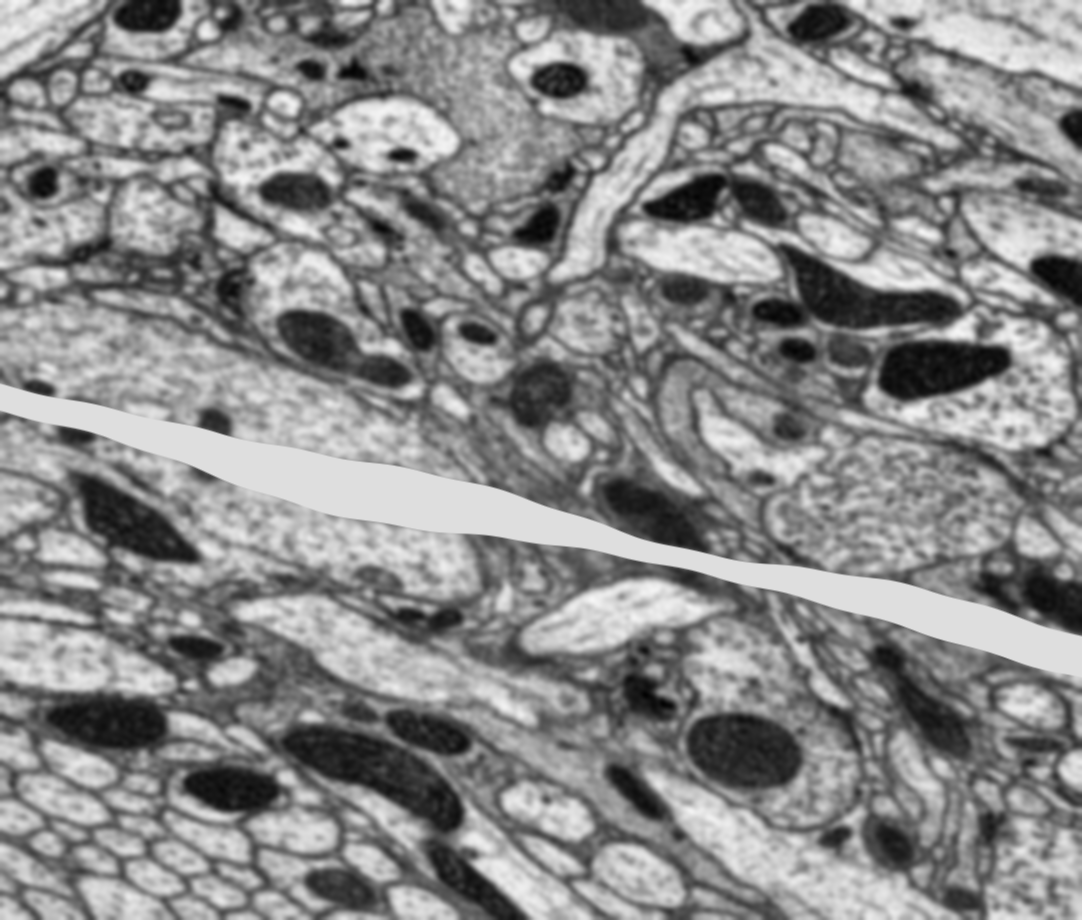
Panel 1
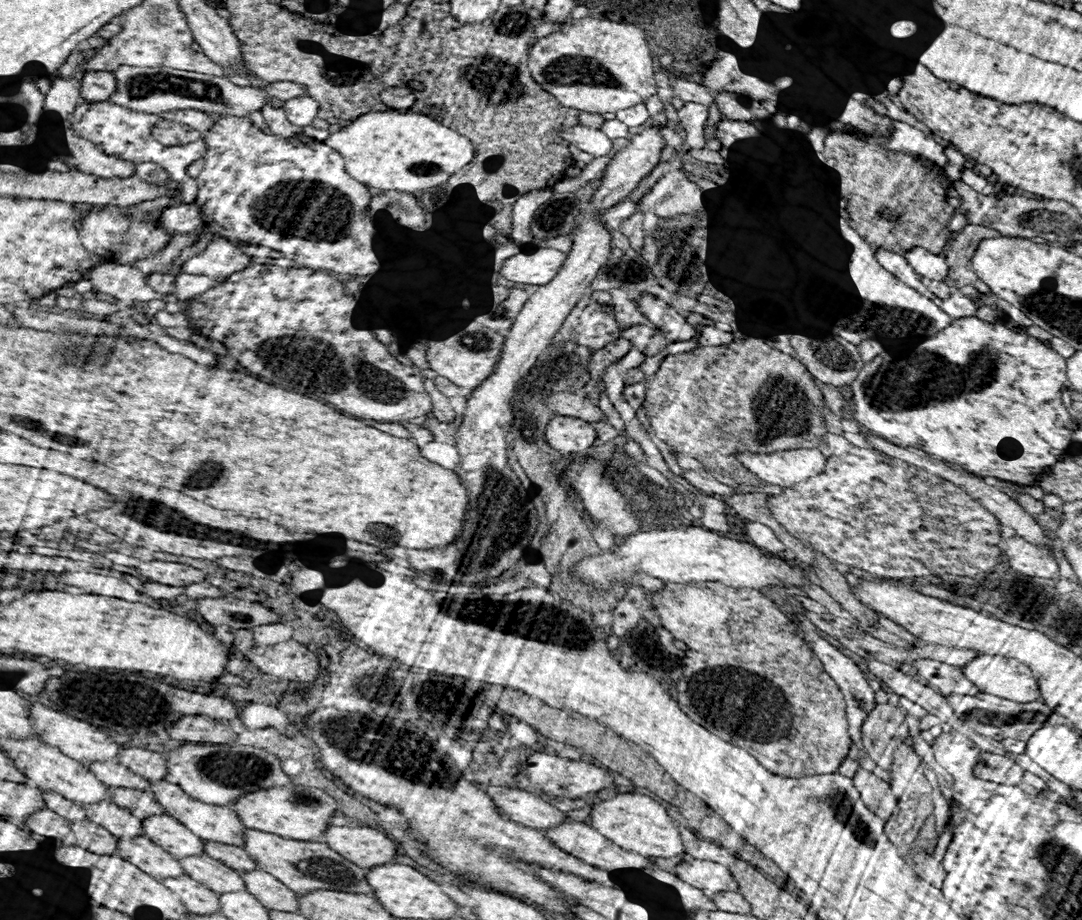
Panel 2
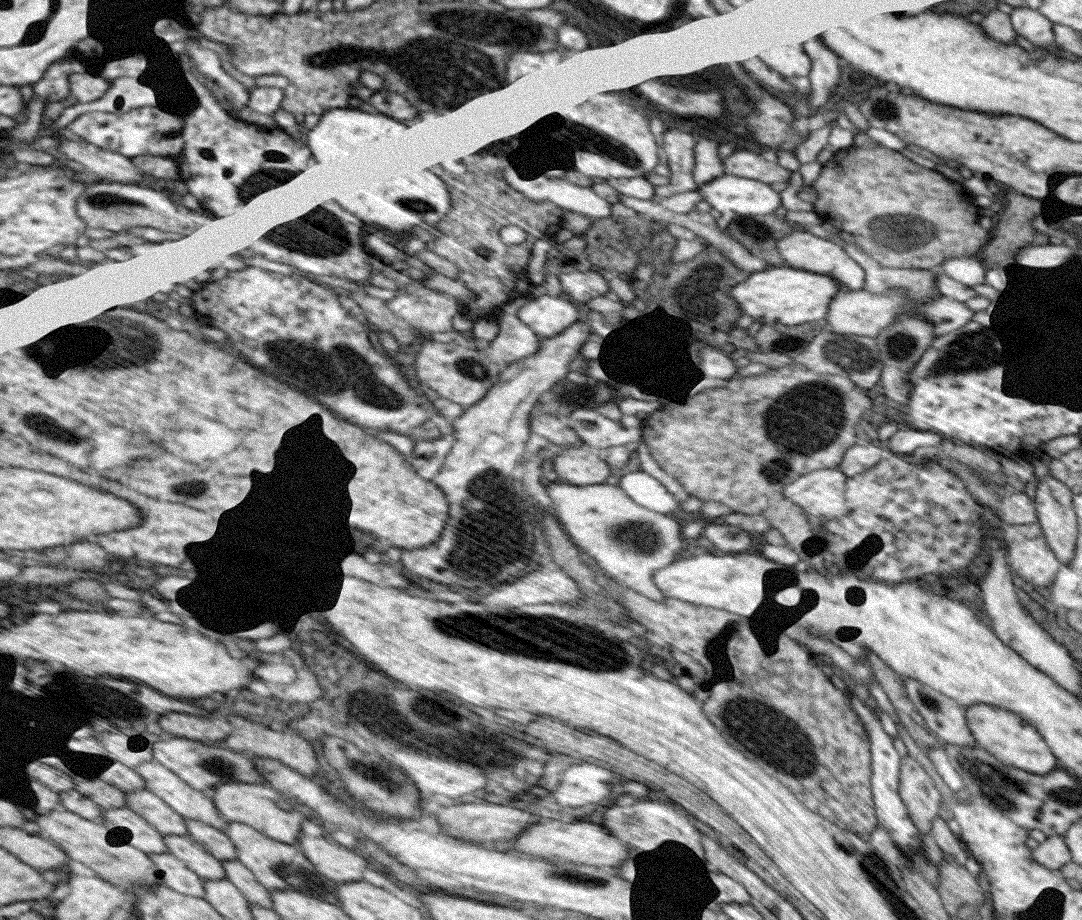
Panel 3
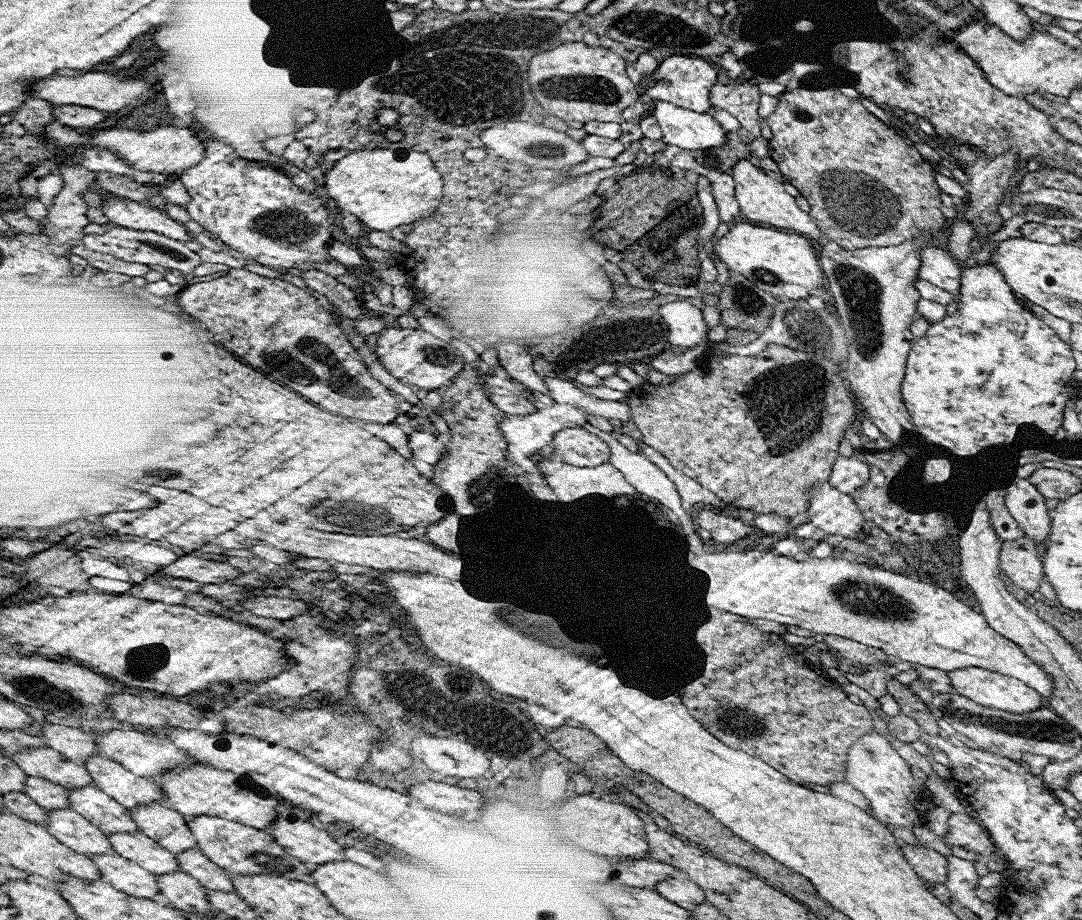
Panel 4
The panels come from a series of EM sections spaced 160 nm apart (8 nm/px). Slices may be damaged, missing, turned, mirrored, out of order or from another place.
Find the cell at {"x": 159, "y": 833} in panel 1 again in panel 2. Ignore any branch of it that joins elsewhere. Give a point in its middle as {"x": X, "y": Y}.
{"x": 140, "y": 805}

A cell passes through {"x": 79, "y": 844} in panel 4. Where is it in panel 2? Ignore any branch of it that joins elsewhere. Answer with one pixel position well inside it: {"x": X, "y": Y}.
{"x": 142, "y": 852}

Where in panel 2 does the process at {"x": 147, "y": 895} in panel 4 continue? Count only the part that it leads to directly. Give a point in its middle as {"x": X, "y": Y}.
{"x": 199, "y": 899}

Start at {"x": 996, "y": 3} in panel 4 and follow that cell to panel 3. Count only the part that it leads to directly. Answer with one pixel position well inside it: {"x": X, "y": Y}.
{"x": 1038, "y": 30}

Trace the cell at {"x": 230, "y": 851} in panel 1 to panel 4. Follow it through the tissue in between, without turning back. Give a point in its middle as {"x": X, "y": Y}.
{"x": 131, "y": 791}

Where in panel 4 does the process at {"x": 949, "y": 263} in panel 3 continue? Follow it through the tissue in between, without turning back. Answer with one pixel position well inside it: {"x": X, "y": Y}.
{"x": 940, "y": 268}

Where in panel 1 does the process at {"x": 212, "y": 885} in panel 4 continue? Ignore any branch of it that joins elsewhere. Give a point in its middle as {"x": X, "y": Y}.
{"x": 286, "y": 912}

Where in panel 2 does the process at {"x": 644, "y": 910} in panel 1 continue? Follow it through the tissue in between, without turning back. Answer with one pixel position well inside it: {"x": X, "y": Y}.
{"x": 585, "y": 842}

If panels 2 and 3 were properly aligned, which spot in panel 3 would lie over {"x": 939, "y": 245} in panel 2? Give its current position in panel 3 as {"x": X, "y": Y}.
{"x": 961, "y": 248}

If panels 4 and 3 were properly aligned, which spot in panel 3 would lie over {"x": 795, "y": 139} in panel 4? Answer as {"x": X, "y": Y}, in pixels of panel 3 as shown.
{"x": 833, "y": 189}

